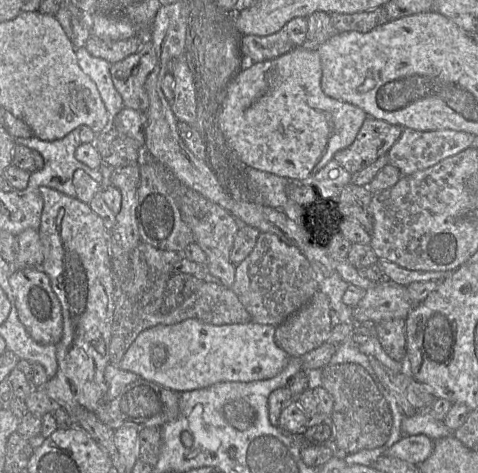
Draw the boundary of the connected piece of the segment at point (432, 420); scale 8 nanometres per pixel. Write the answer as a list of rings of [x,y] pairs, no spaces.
[[[432,407],[411,417],[404,415],[401,430],[403,436],[423,434],[433,441],[451,436],[454,433],[445,425],[444,421],[435,418]]]

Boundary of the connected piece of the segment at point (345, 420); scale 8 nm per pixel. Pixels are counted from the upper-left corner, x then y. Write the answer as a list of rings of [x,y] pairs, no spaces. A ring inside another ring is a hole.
[[[327,365],[322,370],[322,385],[333,400],[331,418],[336,429],[335,446],[347,454],[383,446],[391,433],[390,409],[368,372],[360,365]]]

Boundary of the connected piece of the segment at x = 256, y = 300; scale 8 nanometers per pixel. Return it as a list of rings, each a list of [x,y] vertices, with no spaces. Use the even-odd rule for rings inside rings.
[[[261,232],[251,253],[237,265],[231,290],[250,314],[251,321],[277,327],[319,289],[315,273],[299,249],[286,244],[275,234]]]

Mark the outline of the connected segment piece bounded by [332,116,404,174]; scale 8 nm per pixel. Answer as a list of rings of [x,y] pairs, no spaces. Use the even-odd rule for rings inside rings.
[[[368,116],[354,142],[348,148],[338,151],[332,160],[354,174],[387,154],[403,129],[400,125]]]

